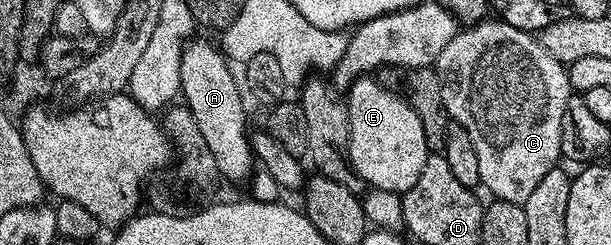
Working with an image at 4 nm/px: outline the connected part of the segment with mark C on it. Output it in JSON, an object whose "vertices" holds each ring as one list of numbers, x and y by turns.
{"vertices":[[484,19,456,33,454,39,449,43,449,47,445,47,445,51,441,51,433,68,439,75,441,99,445,111,449,115,453,115,454,120,463,125,465,131,469,131,469,139,473,139,473,147,477,151,477,164,481,171,480,186,484,190,487,188,492,193,490,195,492,198,501,201,520,203,527,201,529,194,537,187,537,183,541,183,541,179,545,179,545,175,549,175,549,171,556,168,561,161,561,115,565,115,565,103,569,103,569,99,573,95,568,70,560,61,553,59,553,55,549,55,549,51,545,51,545,47,541,47,539,40,528,30,518,29,498,19]]}

